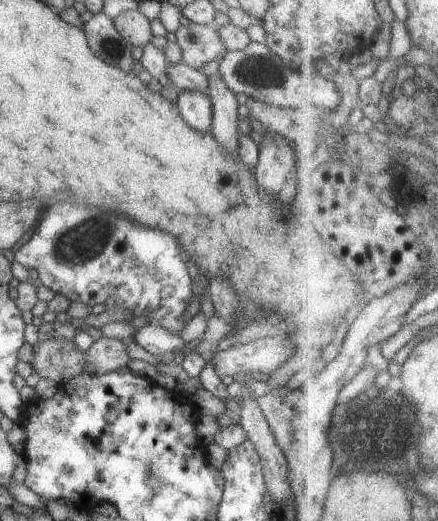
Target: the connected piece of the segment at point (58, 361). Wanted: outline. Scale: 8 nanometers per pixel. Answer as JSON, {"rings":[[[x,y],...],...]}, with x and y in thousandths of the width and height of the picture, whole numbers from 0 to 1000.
{"rings":[[[89,653],[75,668],[71,704],[96,727],[137,737],[189,712],[192,674],[142,653]]]}

